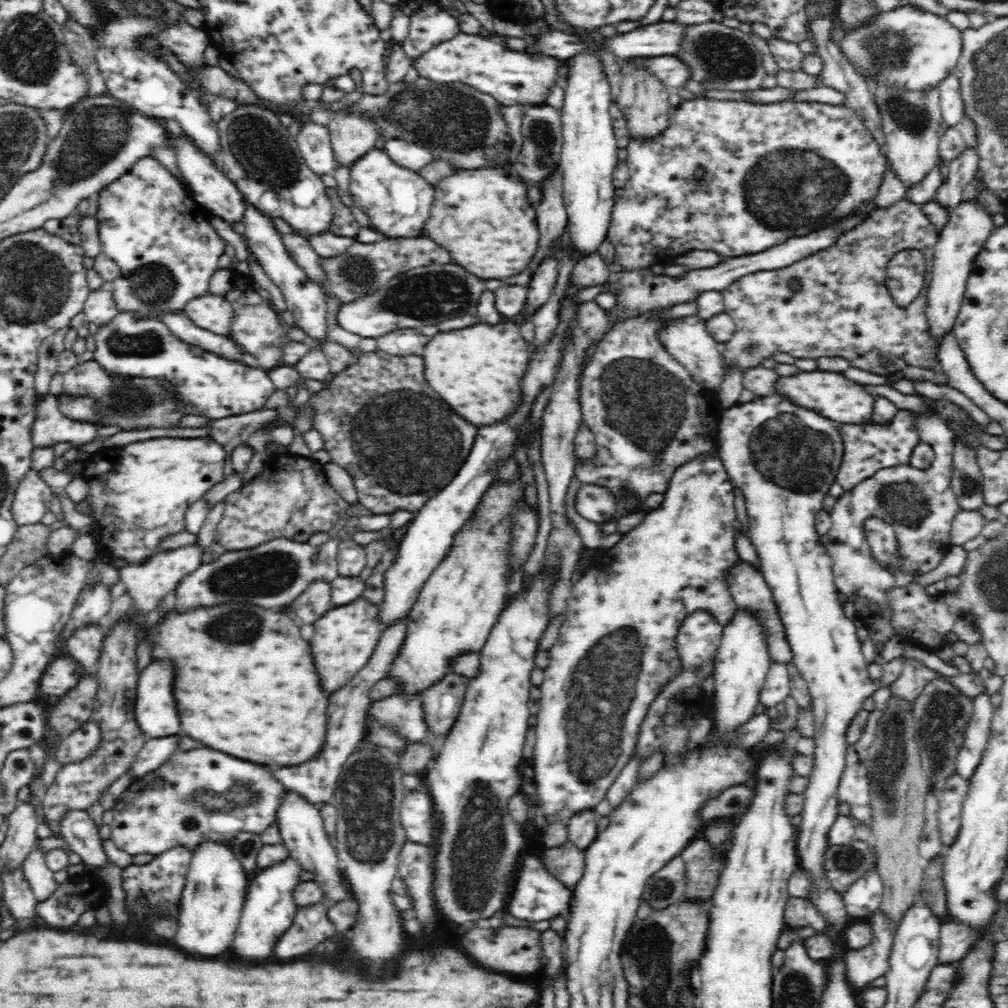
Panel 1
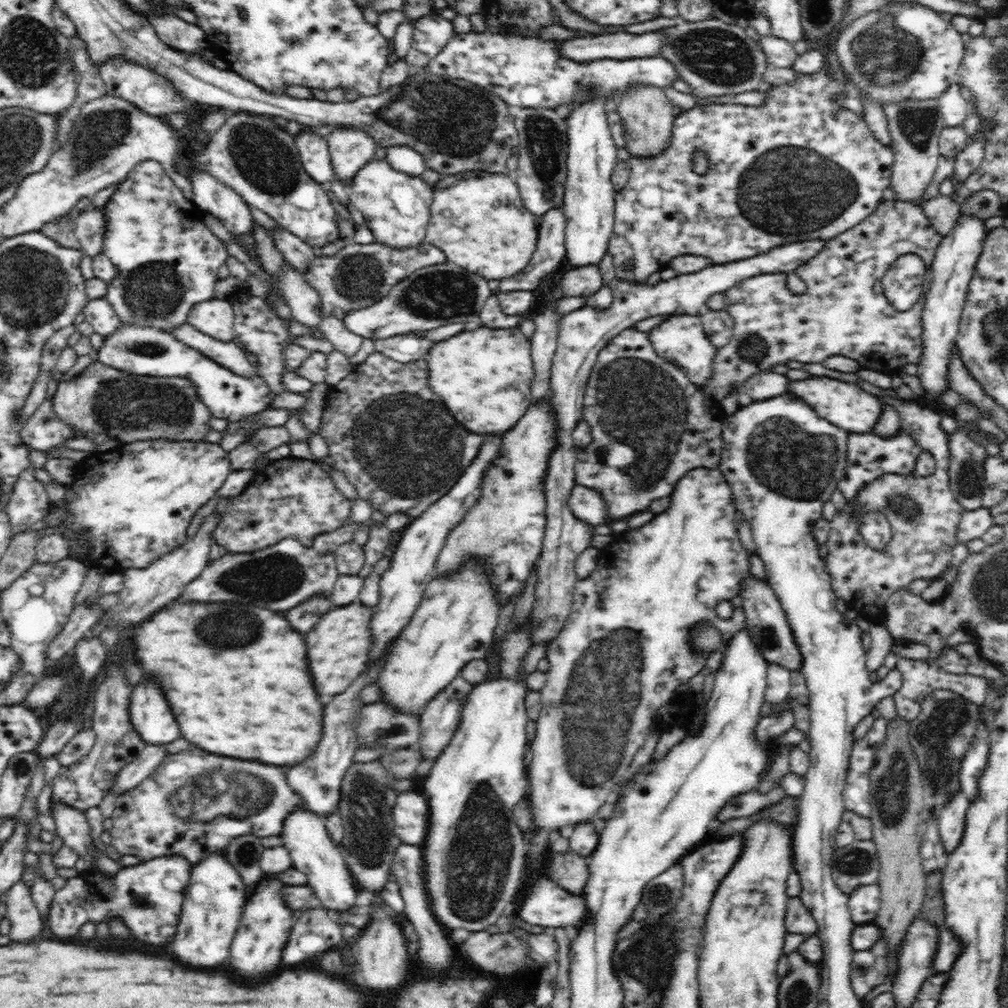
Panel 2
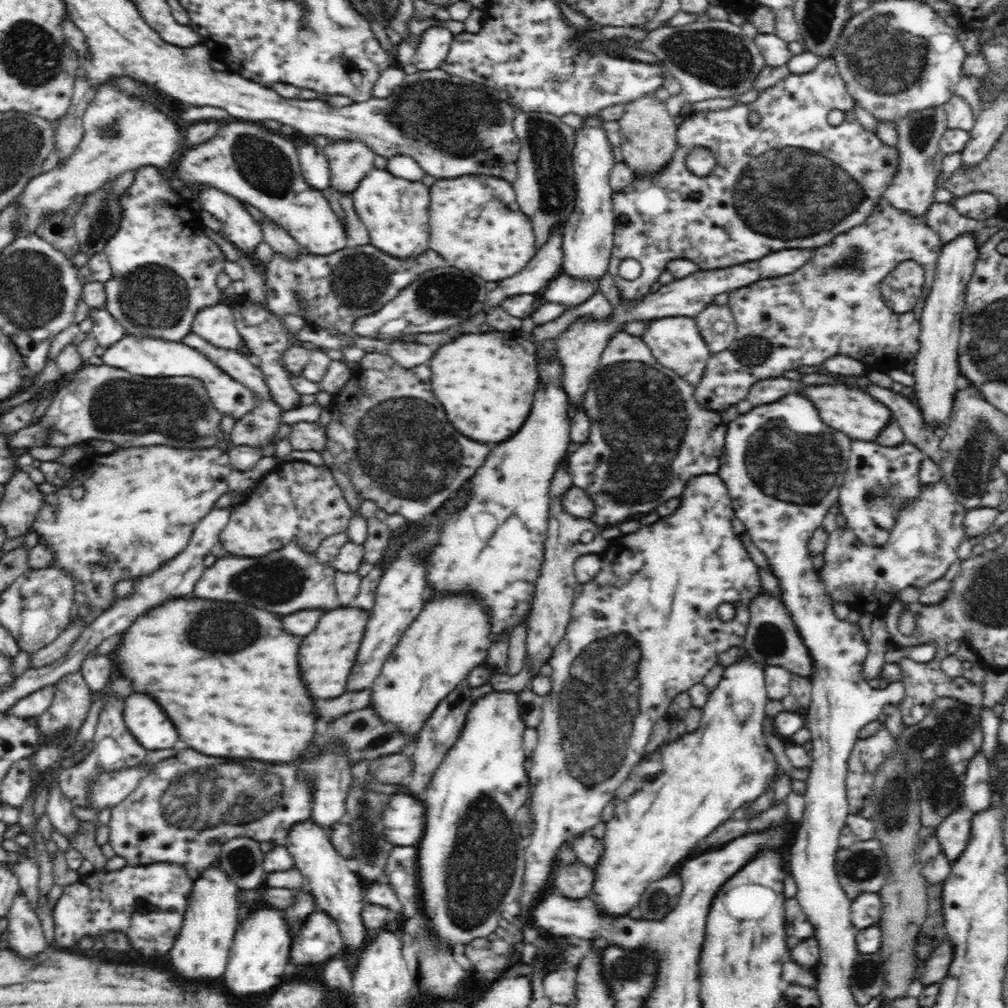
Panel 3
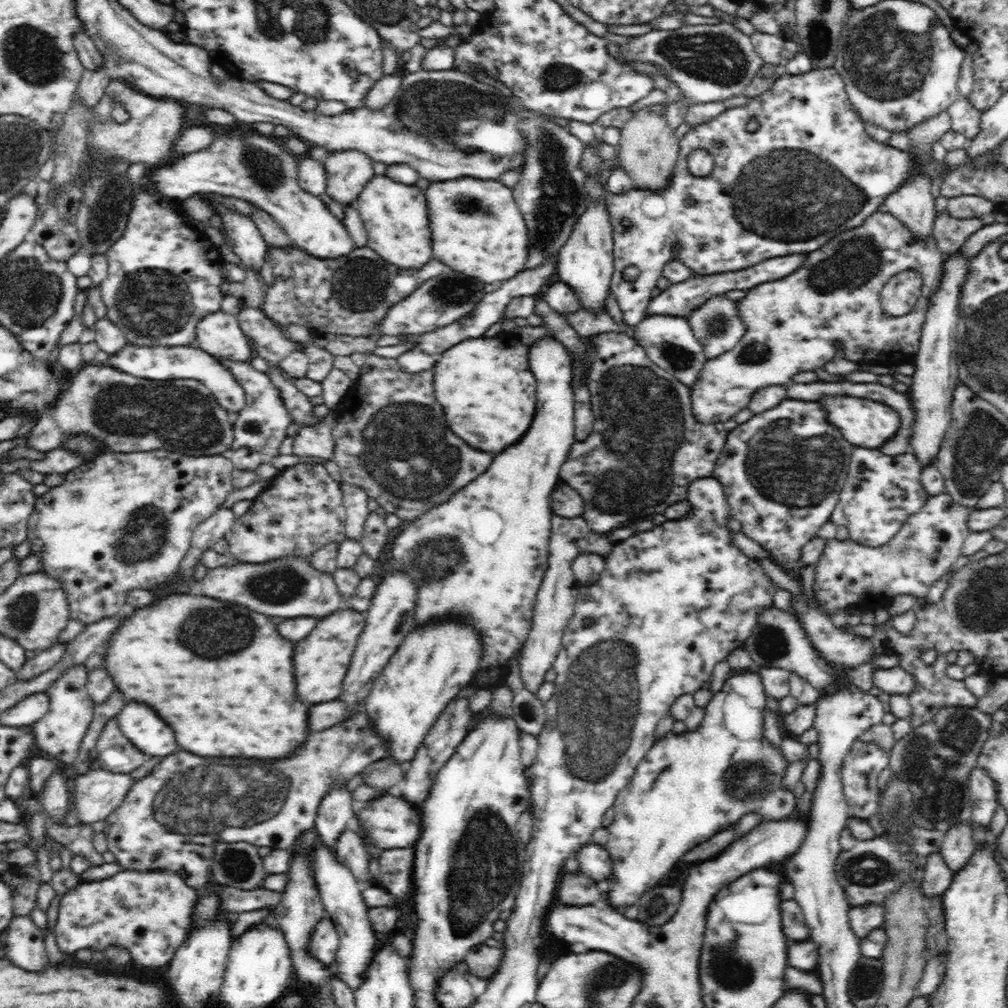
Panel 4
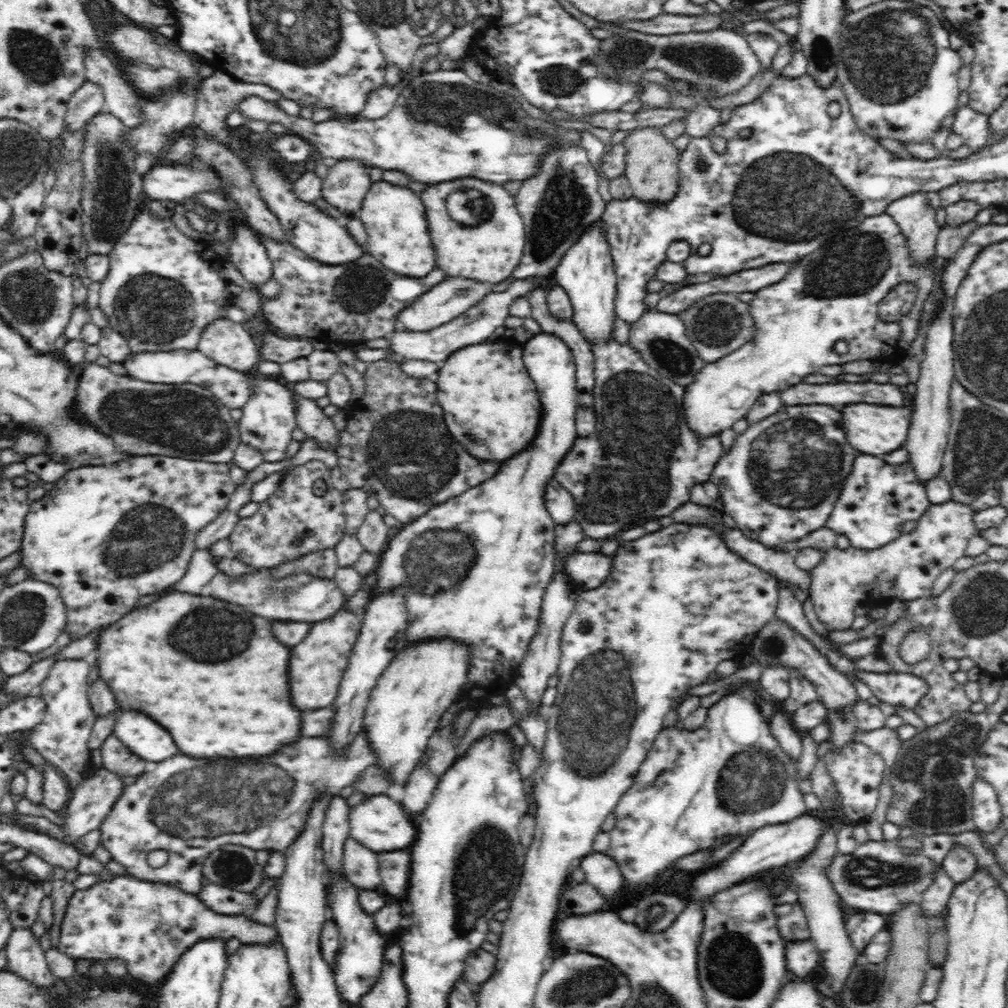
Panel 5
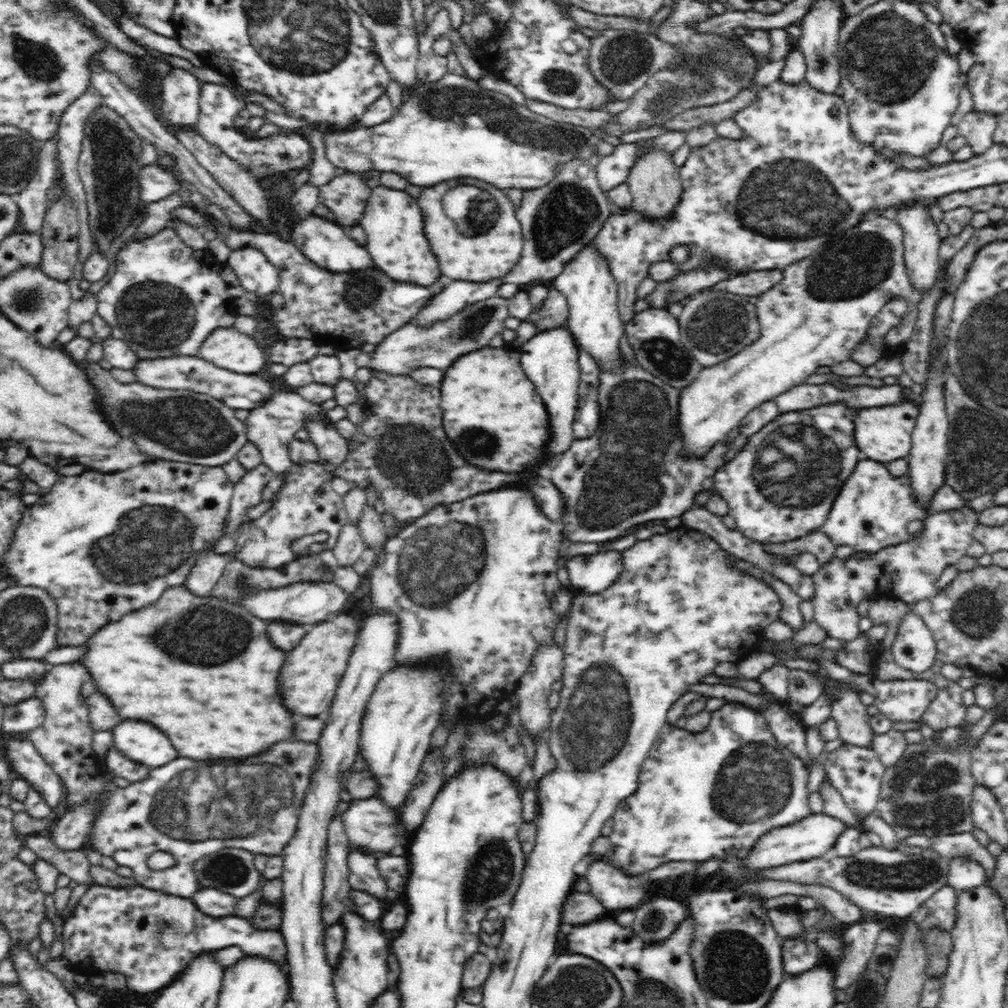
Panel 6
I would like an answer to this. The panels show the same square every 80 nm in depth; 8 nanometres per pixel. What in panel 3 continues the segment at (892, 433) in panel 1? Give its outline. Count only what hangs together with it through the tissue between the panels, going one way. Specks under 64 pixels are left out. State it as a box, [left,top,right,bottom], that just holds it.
[839,440,929,548]

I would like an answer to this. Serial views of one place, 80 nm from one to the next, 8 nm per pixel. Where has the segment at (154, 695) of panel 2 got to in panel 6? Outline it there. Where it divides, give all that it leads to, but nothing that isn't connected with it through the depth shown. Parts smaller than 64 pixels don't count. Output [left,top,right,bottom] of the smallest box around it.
[113,721,178,768]

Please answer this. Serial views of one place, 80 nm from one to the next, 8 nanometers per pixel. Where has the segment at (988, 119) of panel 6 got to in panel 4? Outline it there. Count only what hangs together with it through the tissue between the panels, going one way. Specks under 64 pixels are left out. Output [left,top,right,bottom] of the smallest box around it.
[947,97,982,141]

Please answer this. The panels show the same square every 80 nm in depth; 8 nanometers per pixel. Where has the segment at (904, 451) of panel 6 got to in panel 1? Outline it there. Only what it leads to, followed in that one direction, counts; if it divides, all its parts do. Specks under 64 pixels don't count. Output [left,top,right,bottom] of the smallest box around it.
[776,372,874,424]

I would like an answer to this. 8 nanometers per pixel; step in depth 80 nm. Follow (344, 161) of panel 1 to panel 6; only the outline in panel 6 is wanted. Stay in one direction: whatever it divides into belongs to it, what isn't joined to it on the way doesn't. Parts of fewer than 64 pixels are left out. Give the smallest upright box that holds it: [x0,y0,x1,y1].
[320,171,371,228]

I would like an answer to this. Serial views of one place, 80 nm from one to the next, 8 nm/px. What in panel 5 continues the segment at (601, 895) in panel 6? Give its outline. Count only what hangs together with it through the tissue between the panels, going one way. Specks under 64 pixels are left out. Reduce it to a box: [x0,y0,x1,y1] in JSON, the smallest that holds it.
[580,852,627,906]

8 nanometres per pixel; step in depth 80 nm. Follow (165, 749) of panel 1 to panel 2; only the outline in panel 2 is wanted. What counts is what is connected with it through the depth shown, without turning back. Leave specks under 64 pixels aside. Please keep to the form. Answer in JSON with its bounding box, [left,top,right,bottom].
[108,744,166,795]

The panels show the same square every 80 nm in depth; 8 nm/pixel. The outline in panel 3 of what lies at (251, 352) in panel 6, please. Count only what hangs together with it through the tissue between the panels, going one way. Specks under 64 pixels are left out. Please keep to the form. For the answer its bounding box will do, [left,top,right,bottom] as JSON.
[192,302,246,352]

